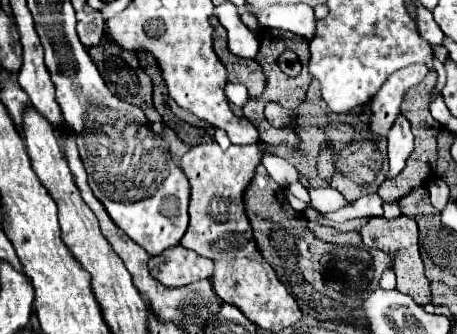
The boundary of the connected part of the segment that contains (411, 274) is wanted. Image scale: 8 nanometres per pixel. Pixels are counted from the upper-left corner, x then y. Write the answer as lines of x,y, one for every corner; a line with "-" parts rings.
401,215
393,221
387,221
385,217
375,217
375,219
369,219
367,225
359,233
363,237
365,247
379,249
379,251
385,251
391,255
391,259
393,259
391,263
393,263
393,269
397,275
397,291
411,295
417,305
431,303
431,289
429,289
429,281
425,277
425,267
423,267
423,261
419,255
419,243
417,243
419,233
417,233
415,219
409,219
405,215

